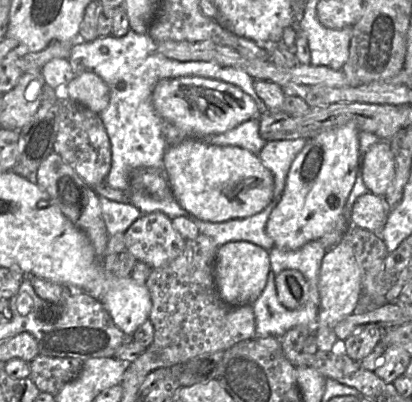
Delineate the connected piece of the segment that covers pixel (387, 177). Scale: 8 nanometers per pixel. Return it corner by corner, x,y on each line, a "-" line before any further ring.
389,142
376,143
362,155
359,174
368,193
386,194
395,177
395,161

